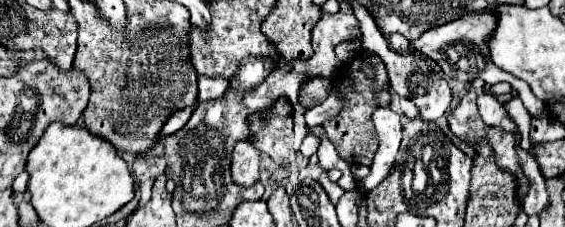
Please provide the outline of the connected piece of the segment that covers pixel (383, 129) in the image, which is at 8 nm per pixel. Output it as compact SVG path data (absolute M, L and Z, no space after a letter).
M376 107L372 113L372 123L374 123L376 135L378 135L378 151L376 151L374 163L370 165L370 175L366 179L362 179L362 183L360 183L360 187L364 191L374 189L374 185L378 185L382 181L382 177L386 177L390 165L396 159L400 139L402 139L400 115L396 115L388 107L380 107L380 109Z

